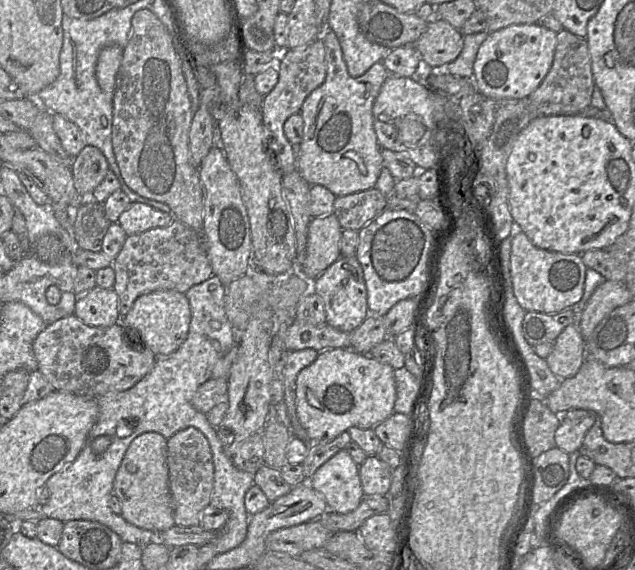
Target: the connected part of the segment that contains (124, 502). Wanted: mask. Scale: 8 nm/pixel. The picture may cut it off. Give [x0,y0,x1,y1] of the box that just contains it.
[113,432,175,531]

